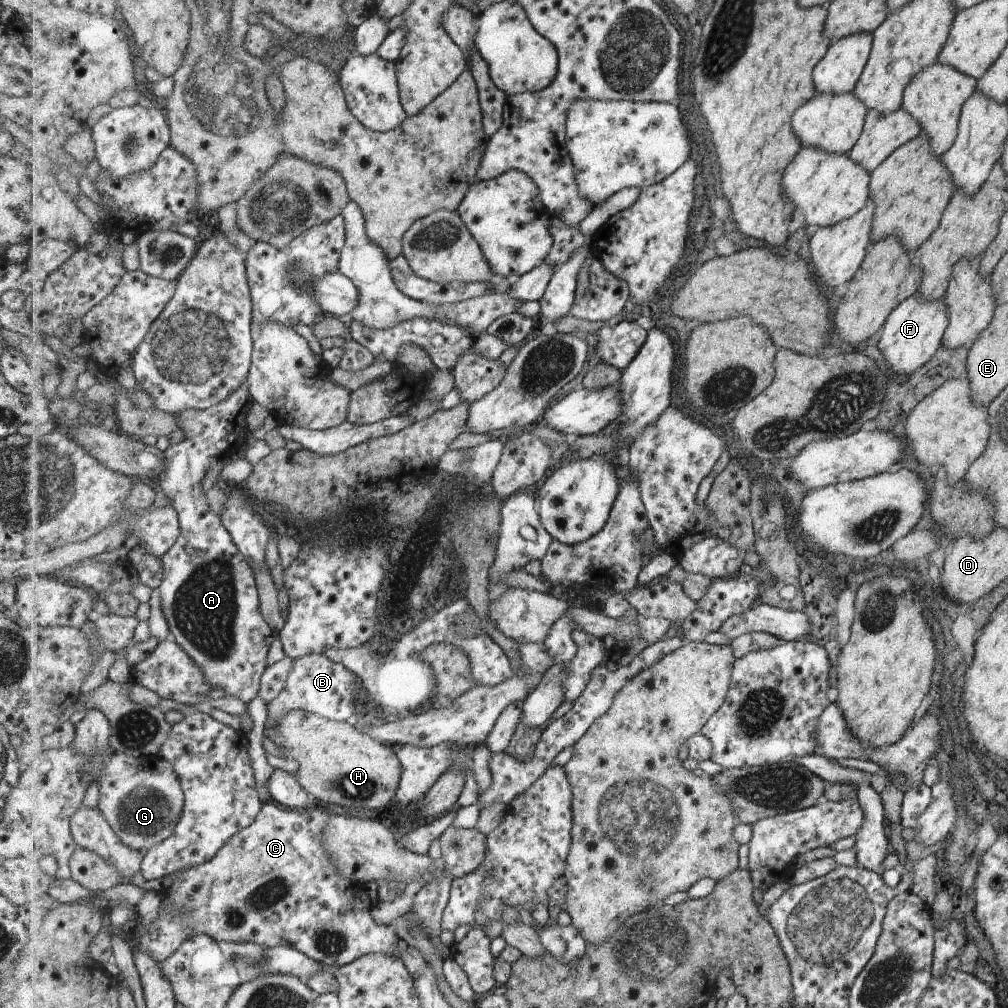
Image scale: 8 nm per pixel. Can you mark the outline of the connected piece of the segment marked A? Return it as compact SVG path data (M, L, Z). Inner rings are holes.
M246 381L221 404L204 411L179 412L177 416L185 416L181 418L181 426L183 430L188 431L188 435L178 445L171 445L165 450L167 470L158 480L162 492L169 496L170 504L179 512L182 530L175 546L162 557L165 578L158 588L169 632L201 666L201 670L205 672L205 680L209 684L214 688L223 689L227 698L238 698L243 703L251 702L259 694L261 679L267 670L267 652L277 635L263 616L256 572L239 552L231 533L223 524L222 516L215 514L211 504L207 502L207 496L201 488L201 480L205 478L211 460L215 458L215 454L219 454L221 446L229 446L233 452L240 451L245 444L250 443L247 414L251 412L254 402Z

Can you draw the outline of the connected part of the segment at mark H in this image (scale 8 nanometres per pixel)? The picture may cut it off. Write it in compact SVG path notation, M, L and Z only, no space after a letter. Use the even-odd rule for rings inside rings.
M299 708L291 710L287 716L283 716L279 720L271 718L271 714L268 714L264 733L277 747L283 750L285 759L298 762L299 769L293 773L293 776L296 776L305 792L315 796L319 802L349 806L349 808L382 810L394 801L403 776L401 760L391 749L391 744L380 743L371 735L359 730L354 722L337 722L337 720Z

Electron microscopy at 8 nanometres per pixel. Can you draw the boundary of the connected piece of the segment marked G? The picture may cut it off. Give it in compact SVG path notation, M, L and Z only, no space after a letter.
M116 752L99 774L98 807L123 844L147 852L173 836L185 806L185 790L173 768L160 755L131 758Z

